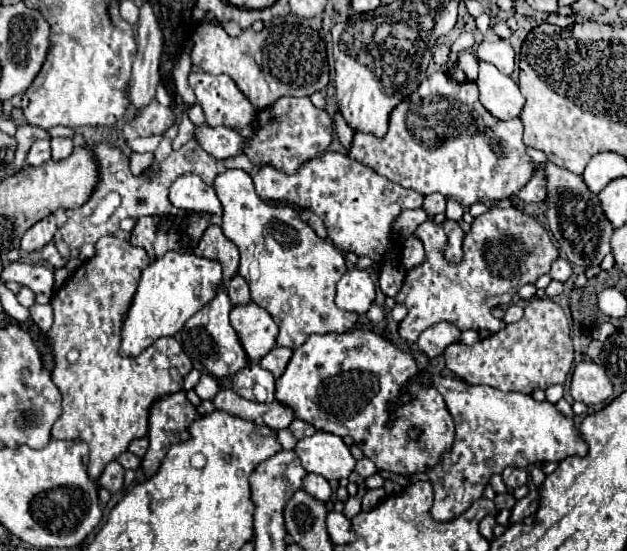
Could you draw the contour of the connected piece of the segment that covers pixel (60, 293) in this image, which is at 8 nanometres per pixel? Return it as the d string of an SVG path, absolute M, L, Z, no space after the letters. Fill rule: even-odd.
M116 236L100 238L94 248L96 254L76 268L54 292L54 324L48 334L54 334L56 366L52 380L62 392L62 414L52 426L52 438L86 442L90 446L88 474L92 480L98 480L108 462L126 452L132 440L146 436L150 404L154 404L158 396L182 390L184 376L192 370L192 362L172 336L158 338L138 358L120 356L122 320L134 298L138 278L152 260L146 250L118 240ZM72 348L80 352L80 358L68 364L66 354Z

